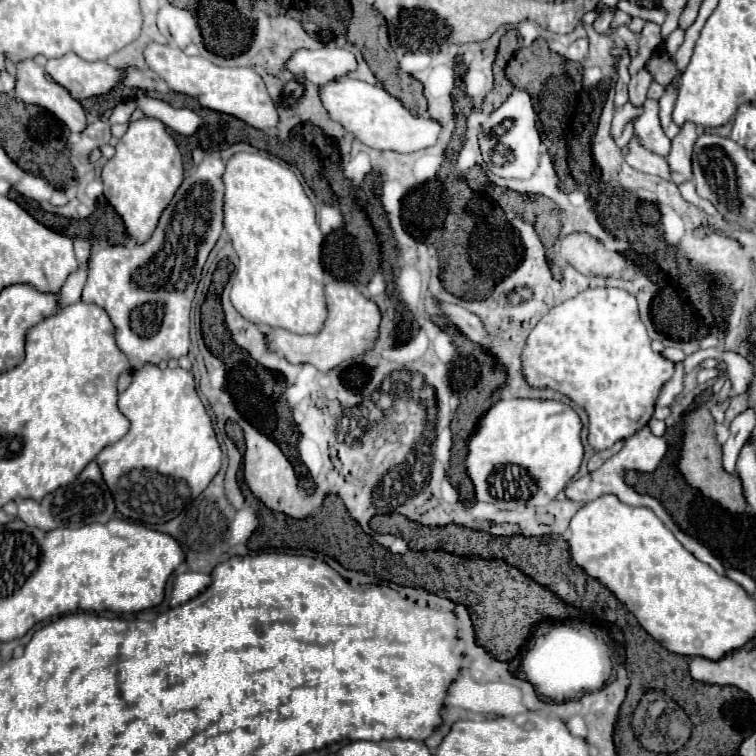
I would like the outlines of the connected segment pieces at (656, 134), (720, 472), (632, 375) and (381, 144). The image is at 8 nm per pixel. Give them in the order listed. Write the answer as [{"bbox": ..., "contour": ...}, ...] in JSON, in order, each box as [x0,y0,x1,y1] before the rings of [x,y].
[{"bbox":[634,113,670,155],"contour":[[[644,113],[640,119],[634,121],[634,137],[640,141],[642,147],[654,151],[656,155],[666,155],[670,151],[670,139],[664,135],[658,113]]]},{"bbox":[678,405,748,513],"contour":[[[702,405],[696,411],[684,415],[684,421],[686,421],[686,433],[684,433],[684,447],[682,447],[682,455],[680,455],[680,463],[678,463],[680,473],[692,487],[700,489],[706,497],[714,499],[724,509],[728,509],[732,513],[742,513],[748,505],[744,499],[742,481],[738,475],[728,473],[722,467],[722,445],[716,439],[714,417],[712,417],[710,409],[706,405]]]},{"bbox":[522,287,674,451],"contour":[[[596,287],[556,305],[532,329],[522,355],[526,381],[532,387],[552,387],[568,395],[590,415],[590,445],[596,451],[610,449],[616,441],[628,439],[642,429],[652,413],[662,385],[672,377],[674,363],[650,347],[646,325],[638,313],[638,301],[632,293],[618,287]]]},{"bbox":[320,77,442,153],"contour":[[[350,77],[332,81],[330,85],[324,85],[320,89],[320,99],[330,113],[330,117],[338,123],[342,123],[350,133],[354,133],[362,143],[374,147],[374,149],[392,149],[400,153],[414,153],[426,147],[436,145],[438,135],[442,131],[440,121],[424,115],[410,113],[400,99],[392,97],[380,83],[368,85]]]}]

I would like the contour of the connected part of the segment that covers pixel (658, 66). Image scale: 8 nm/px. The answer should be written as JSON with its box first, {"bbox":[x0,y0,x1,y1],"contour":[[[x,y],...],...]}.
{"bbox":[650,53,676,85],"contour":[[[656,53],[654,59],[650,61],[650,71],[652,71],[654,81],[658,81],[660,85],[668,85],[676,75],[676,65],[674,63],[666,63],[662,59],[662,53]]]}

